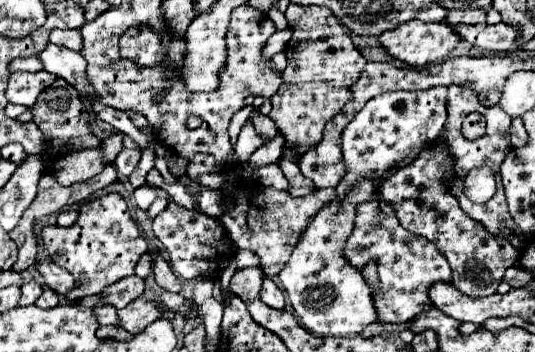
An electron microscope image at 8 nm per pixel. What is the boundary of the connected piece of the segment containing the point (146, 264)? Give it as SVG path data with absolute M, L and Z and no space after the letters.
M146 253L146 255L142 255L140 261L136 263L136 275L138 275L140 279L146 279L146 277L150 275L150 271L152 271L152 257Z

